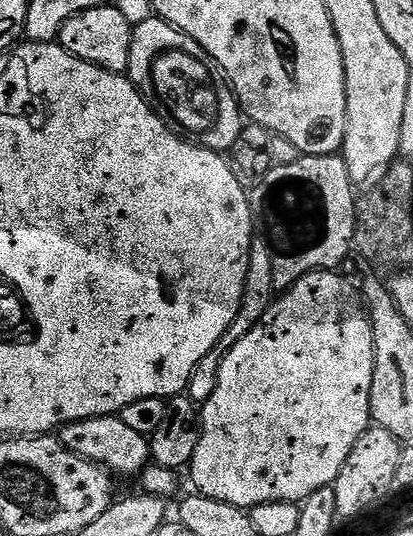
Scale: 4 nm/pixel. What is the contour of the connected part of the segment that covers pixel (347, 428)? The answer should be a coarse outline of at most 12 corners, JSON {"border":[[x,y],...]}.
{"border":[[313,271],[200,407],[193,490],[336,481],[372,426],[373,325]]}

